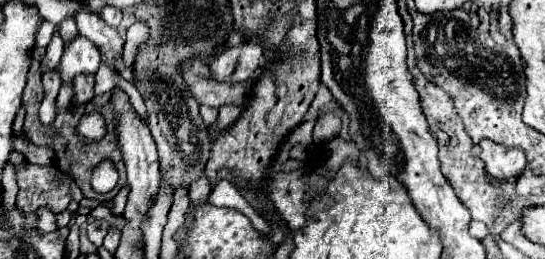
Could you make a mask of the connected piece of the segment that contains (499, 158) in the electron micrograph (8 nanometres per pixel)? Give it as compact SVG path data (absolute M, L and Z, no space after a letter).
M482 140L480 158L484 160L488 174L498 182L506 182L508 178L518 178L526 168L524 150L506 148L492 140Z

